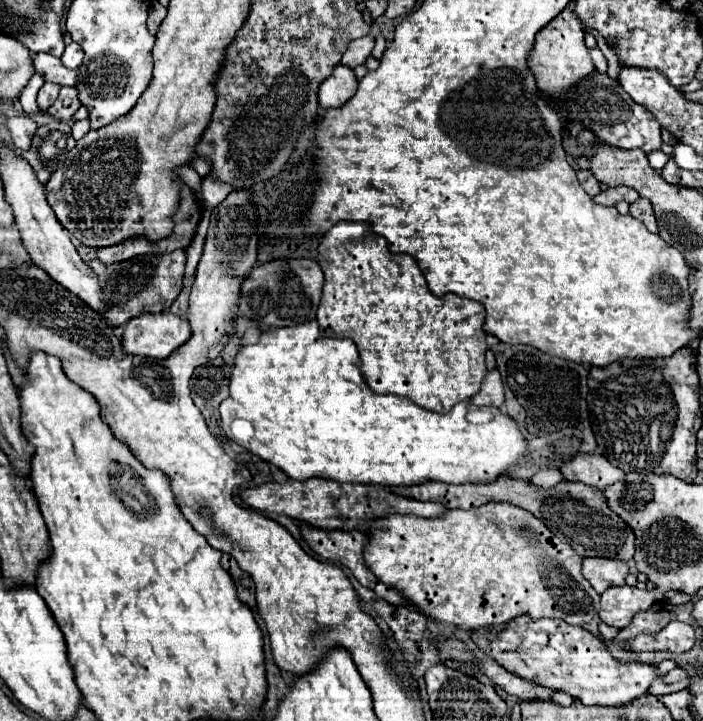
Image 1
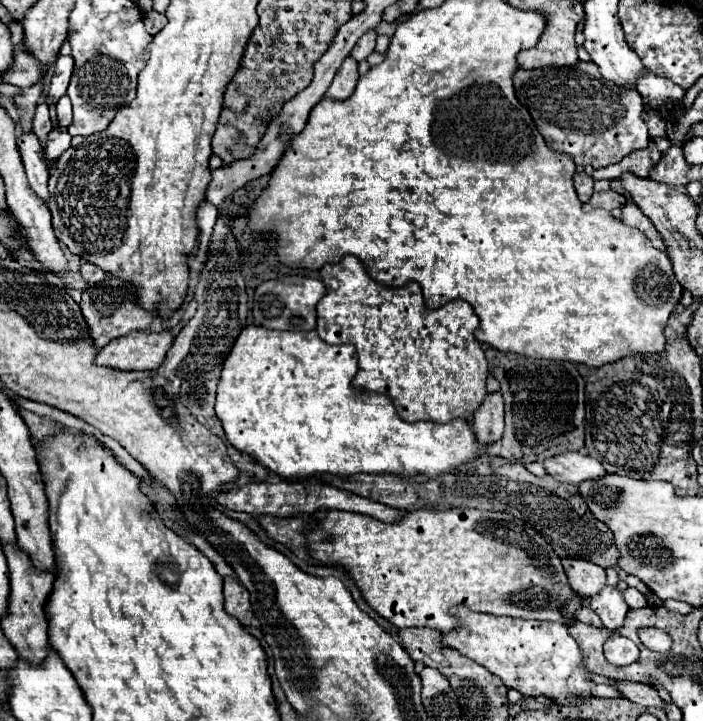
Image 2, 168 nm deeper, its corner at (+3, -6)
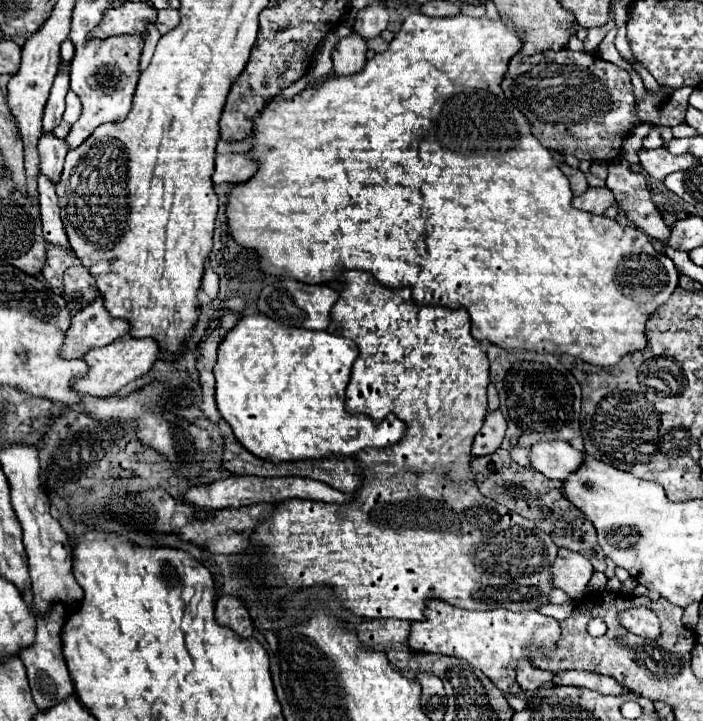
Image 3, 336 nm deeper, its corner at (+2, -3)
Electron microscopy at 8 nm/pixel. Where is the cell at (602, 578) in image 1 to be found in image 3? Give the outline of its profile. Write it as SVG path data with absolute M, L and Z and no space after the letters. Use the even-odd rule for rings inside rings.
M559 549L559 555L551 565L551 573L555 587L563 589L573 597L573 601L577 601L587 589L587 583L595 569L591 561L587 561L583 555L569 549Z

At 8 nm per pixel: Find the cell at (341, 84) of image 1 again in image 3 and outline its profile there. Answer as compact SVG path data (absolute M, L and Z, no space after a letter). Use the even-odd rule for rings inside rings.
M357 33L343 37L343 41L337 43L335 53L333 53L335 75L349 77L349 75L363 71L365 61L367 61L365 53L367 53L367 43Z

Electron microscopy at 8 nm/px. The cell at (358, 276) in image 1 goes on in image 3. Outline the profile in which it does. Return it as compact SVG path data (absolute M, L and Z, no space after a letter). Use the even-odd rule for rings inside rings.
M343 271L343 287L339 291L339 299L331 309L331 323L327 327L329 333L333 335L343 335L345 339L351 339L359 347L359 357L357 363L353 365L351 381L347 385L347 411L349 413L365 413L373 417L375 421L381 421L385 415L395 413L401 421L407 423L407 433L405 437L389 447L389 449L369 449L357 453L355 461L359 467L365 471L365 483L357 491L351 503L345 505L329 505L329 503L319 503L319 501L303 501L303 499L287 499L277 505L275 513L261 525L257 525L253 541L265 545L265 561L271 563L271 585L277 587L275 591L269 593L269 601L275 601L283 595L289 593L289 589L299 589L299 587L311 587L311 585L331 585L335 587L339 599L347 609L351 609L359 617L367 619L385 619L385 617L395 617L395 619L409 619L409 621L423 621L425 619L425 603L433 599L443 599L455 607L461 609L509 609L509 611L535 611L543 605L549 603L549 593L553 591L553 581L551 581L551 561L557 557L557 547L551 541L547 533L535 527L533 521L519 517L517 513L511 513L503 505L497 505L495 501L483 497L475 483L467 479L465 475L471 475L469 471L469 459L471 459L471 443L473 437L479 433L483 425L483 417L487 413L487 385L489 385L489 361L485 351L481 351L481 345L473 335L469 333L469 313L467 309L449 309L449 307L419 307L411 299L411 289L389 289L379 285L369 273L365 271Z

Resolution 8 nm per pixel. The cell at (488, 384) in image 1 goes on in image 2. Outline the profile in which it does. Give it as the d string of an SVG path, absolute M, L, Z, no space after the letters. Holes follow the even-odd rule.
M488 394L484 404L478 408L472 420L472 430L482 446L492 446L502 438L504 432L504 404L502 394Z

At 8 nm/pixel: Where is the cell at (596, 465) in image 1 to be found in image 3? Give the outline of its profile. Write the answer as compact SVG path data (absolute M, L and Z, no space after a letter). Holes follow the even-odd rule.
M547 441L531 447L531 465L549 479L567 479L583 465L585 453L565 441Z

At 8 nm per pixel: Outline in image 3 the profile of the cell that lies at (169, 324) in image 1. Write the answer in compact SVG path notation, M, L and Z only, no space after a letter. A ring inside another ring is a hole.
M131 335L121 337L119 341L107 345L107 347L97 347L91 349L83 355L83 359L89 365L89 373L85 377L75 377L73 379L73 389L85 395L95 395L95 397L109 397L119 393L127 383L135 381L137 377L149 373L153 363L159 359L159 343L151 337L137 339Z

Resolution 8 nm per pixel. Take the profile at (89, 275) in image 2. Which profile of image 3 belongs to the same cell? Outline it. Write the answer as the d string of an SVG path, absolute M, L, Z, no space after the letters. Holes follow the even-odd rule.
M81 263L69 267L65 271L65 287L63 287L63 295L69 297L69 293L77 293L79 299L83 303L69 303L71 313L79 311L81 307L89 305L89 301L93 301L97 297L97 289L95 289L95 279L91 277L91 273L87 273L87 269L83 269Z

